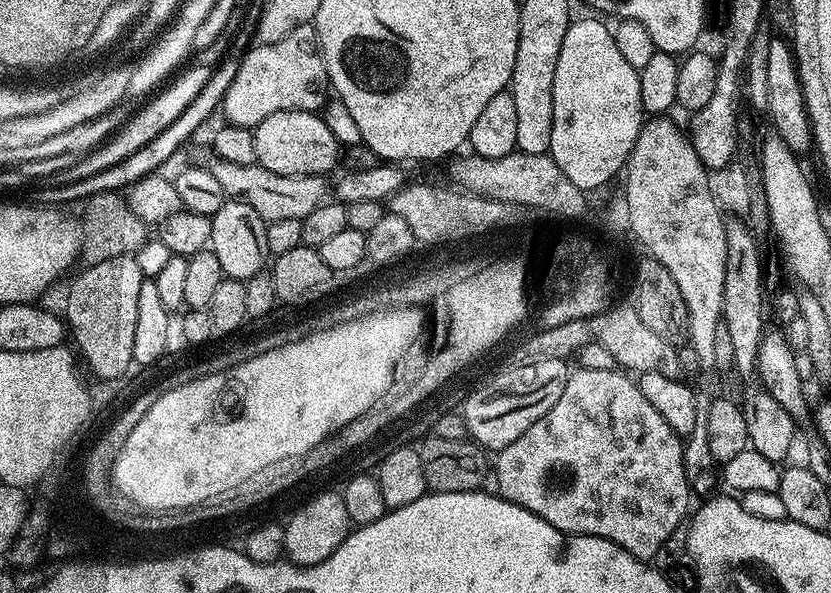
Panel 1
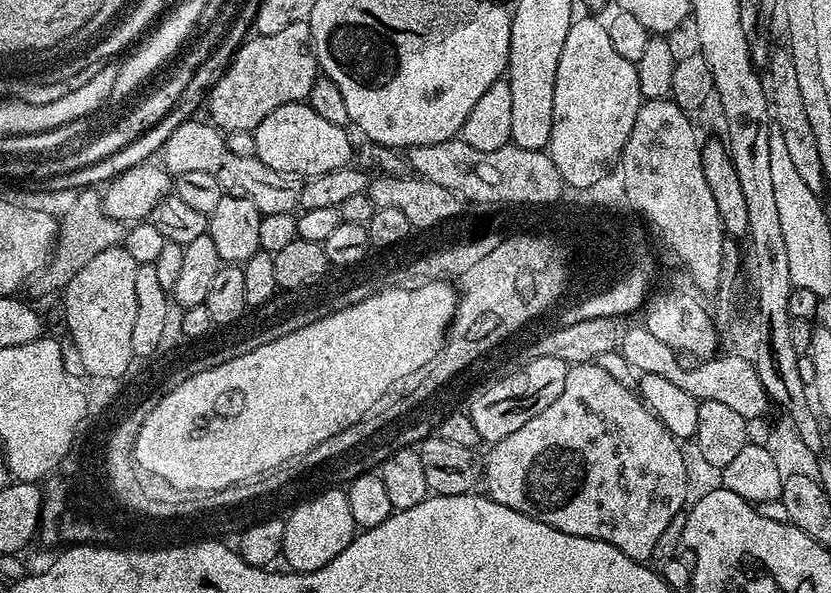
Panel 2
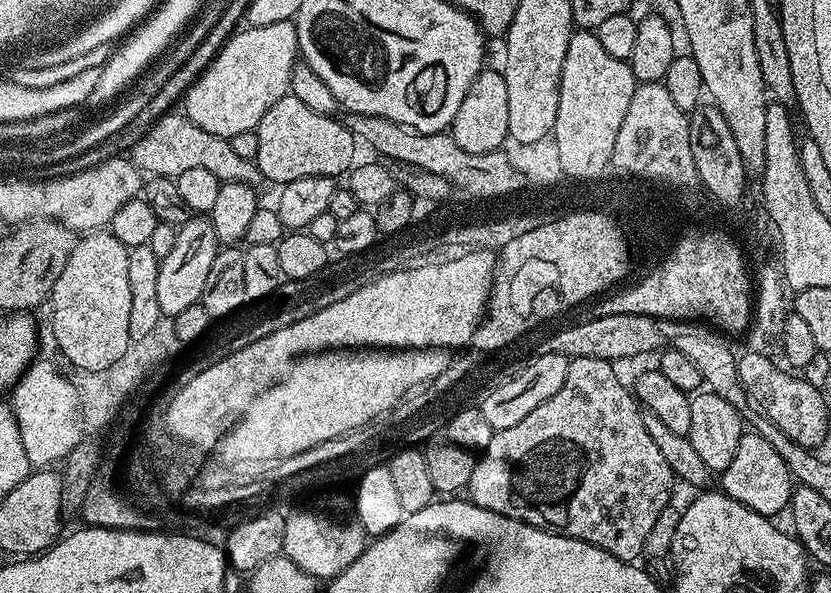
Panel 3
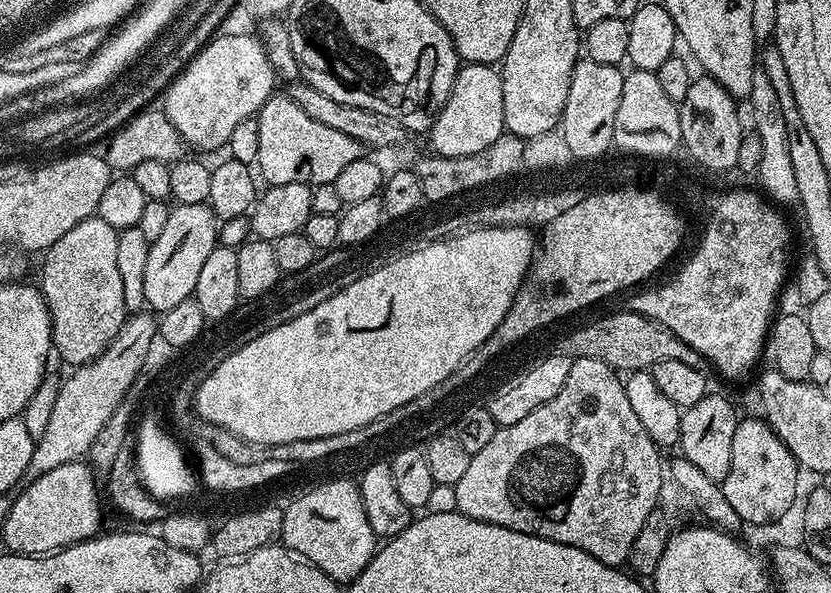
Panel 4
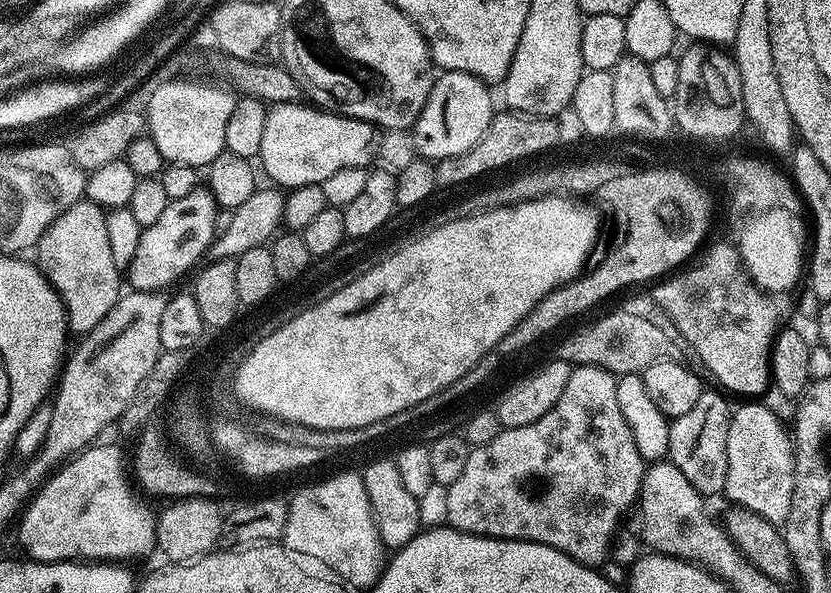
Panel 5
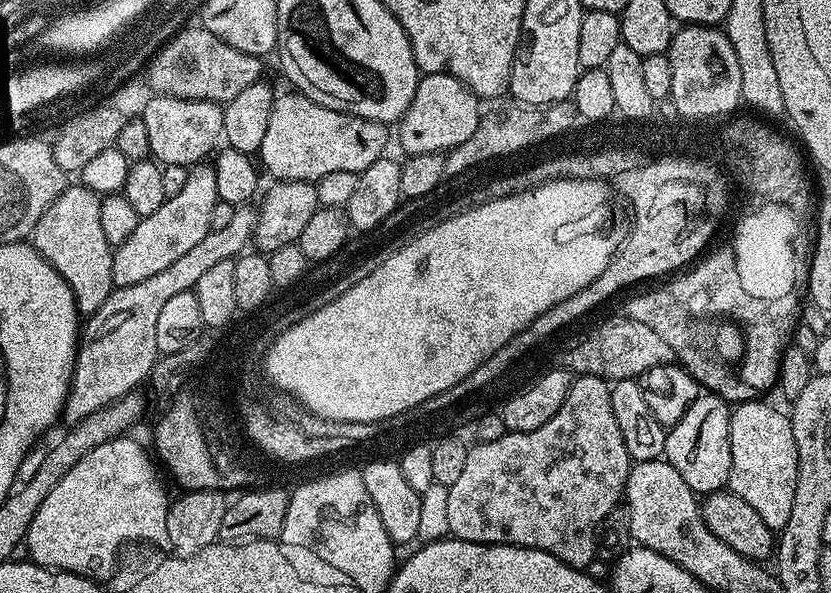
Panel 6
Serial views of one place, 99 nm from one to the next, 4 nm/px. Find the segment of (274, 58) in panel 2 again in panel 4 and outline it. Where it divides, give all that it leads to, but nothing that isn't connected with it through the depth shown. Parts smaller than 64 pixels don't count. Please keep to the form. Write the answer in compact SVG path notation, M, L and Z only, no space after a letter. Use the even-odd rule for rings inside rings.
M218 34L205 44L162 97L162 111L189 149L201 148L204 152L223 149L234 126L253 119L274 95L272 87L278 84L276 71L264 53L264 45L255 35L224 35Z

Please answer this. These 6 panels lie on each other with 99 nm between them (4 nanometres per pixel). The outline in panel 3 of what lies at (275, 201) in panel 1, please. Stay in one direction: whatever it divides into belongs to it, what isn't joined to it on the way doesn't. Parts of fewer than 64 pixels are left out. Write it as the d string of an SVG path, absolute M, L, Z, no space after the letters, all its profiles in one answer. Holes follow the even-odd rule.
M173 110L167 112L149 132L136 141L130 149L132 164L141 174L176 177L186 170L210 170L221 182L242 182L253 186L261 183L262 177L255 160L242 158L235 152L231 139L214 134L206 134L202 126L194 126L190 118Z

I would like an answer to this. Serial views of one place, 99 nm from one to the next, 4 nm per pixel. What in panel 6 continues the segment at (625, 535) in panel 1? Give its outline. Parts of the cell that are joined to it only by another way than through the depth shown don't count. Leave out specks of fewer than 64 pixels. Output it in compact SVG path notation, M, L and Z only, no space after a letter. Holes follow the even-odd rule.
M576 376L573 379L570 390L566 394L566 402L558 409L558 414L538 426L538 430L529 432L505 431L502 438L485 444L476 442L469 447L466 454L466 463L460 475L454 483L447 485L448 497L444 500L444 520L453 537L466 542L478 542L479 544L513 544L519 548L533 548L554 554L562 562L566 562L571 568L587 569L588 563L598 556L598 533L611 512L617 511L618 505L624 500L624 488L628 485L628 472L634 461L626 450L626 442L622 442L622 430L618 430L618 422L614 422L614 406L612 405L612 390L609 381L597 376Z

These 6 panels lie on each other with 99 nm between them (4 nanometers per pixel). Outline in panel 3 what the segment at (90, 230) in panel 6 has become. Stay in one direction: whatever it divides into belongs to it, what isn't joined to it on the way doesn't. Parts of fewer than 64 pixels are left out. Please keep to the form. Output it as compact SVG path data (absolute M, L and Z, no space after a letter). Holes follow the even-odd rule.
M108 230L81 235L66 262L66 270L62 270L62 274L58 274L58 282L54 282L50 297L50 321L53 324L54 337L57 338L59 355L64 360L68 359L73 369L106 370L118 362L118 358L125 354L128 345L133 342L130 338L130 281L126 279L128 250L129 247Z

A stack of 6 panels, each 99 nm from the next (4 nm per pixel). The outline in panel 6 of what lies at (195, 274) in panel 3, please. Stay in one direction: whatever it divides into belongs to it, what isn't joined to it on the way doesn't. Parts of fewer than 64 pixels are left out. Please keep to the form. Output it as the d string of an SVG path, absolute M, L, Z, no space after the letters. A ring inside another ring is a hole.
M201 162L191 165L182 190L167 197L154 213L142 216L138 226L134 226L134 234L130 234L126 242L115 245L112 253L113 285L121 288L134 286L134 282L146 282L146 278L166 270L166 266L182 258L182 254L186 254L196 243L202 242L202 238L212 231L210 213L214 211L217 194L212 164Z

